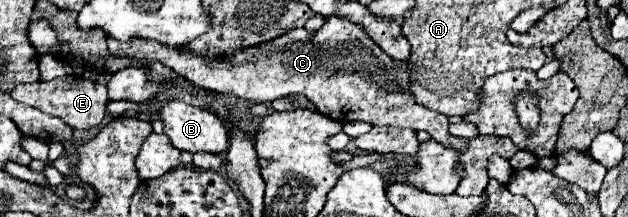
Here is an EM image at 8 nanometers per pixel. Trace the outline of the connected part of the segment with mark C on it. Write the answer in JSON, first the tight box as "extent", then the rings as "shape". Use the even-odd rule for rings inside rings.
{"extent":[108,16,520,196],"shape":[[[328,16],[324,26],[316,32],[308,32],[302,30],[304,34],[296,34],[296,30],[286,32],[280,38],[274,38],[270,42],[258,44],[258,46],[248,46],[248,48],[240,48],[236,50],[232,56],[202,56],[196,52],[186,52],[180,50],[180,46],[166,46],[162,42],[156,40],[144,40],[144,38],[132,38],[128,42],[118,42],[116,38],[108,38],[108,50],[110,54],[122,54],[122,56],[130,56],[130,58],[146,58],[146,60],[158,60],[164,66],[172,68],[174,72],[178,72],[180,76],[184,76],[188,82],[206,88],[206,90],[216,90],[222,94],[230,94],[230,96],[238,96],[244,100],[252,100],[252,102],[274,102],[278,98],[286,98],[286,96],[296,96],[302,94],[306,96],[310,102],[316,104],[320,114],[326,114],[338,122],[346,122],[346,120],[364,120],[364,122],[372,122],[374,126],[396,126],[396,128],[410,128],[410,130],[426,130],[436,142],[440,142],[446,148],[452,148],[458,152],[458,168],[462,168],[464,176],[456,188],[456,194],[460,196],[482,196],[488,184],[488,158],[492,154],[498,154],[502,158],[512,158],[520,148],[516,144],[512,144],[510,138],[498,138],[498,136],[476,136],[476,138],[458,138],[452,136],[448,132],[448,118],[440,112],[434,112],[422,104],[418,104],[414,100],[414,94],[410,92],[410,68],[408,62],[404,60],[394,60],[386,54],[382,54],[382,48],[378,48],[378,44],[374,44],[374,40],[370,40],[370,36],[366,34],[366,30],[360,24],[350,22],[348,18],[340,18],[340,16]]]}

